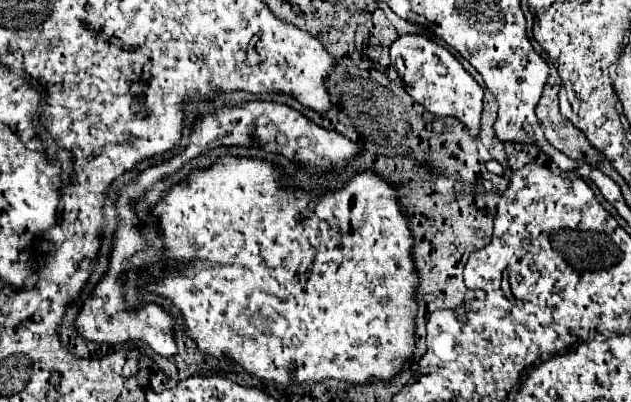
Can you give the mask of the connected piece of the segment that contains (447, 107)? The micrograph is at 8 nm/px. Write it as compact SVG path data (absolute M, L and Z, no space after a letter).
M406 34L398 36L398 40L390 46L390 58L398 76L402 76L404 88L418 104L422 104L428 112L436 116L452 116L460 120L476 140L480 138L480 114L484 92L480 84L444 46L418 34Z

